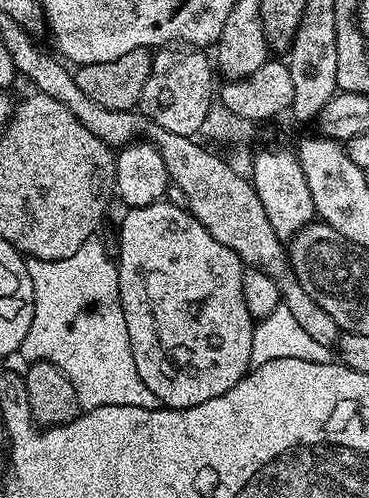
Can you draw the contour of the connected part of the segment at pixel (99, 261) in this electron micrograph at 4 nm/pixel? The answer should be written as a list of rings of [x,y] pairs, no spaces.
[[[100,236],[90,237],[63,260],[30,258],[29,277],[33,279],[34,315],[20,349],[26,362],[53,362],[65,373],[77,391],[82,410],[103,406],[160,408],[157,395],[137,373],[129,345],[125,315],[121,310],[119,270],[109,257]]]

